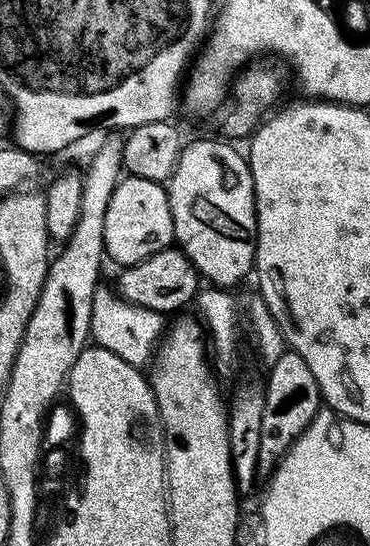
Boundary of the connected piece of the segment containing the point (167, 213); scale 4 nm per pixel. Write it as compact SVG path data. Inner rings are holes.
M136 175L120 178L113 189L113 197L109 197L109 209L105 209L103 249L106 258L123 267L132 267L172 246L174 237L173 213L166 186Z

